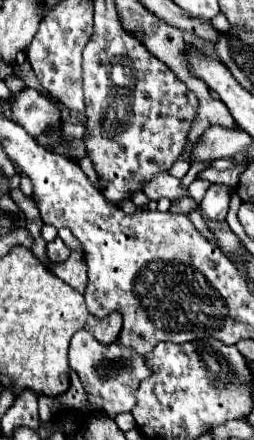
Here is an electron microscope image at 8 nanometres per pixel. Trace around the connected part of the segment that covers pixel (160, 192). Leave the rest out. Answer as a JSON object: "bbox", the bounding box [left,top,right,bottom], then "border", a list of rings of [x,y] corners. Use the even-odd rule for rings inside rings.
{"bbox":[143,172,189,200],"border":[[[161,172],[161,174],[157,174],[151,182],[143,184],[143,192],[145,192],[151,200],[159,200],[159,198],[175,200],[175,198],[189,196],[189,192],[183,190],[181,182],[179,182],[177,178],[173,178],[171,174],[167,174],[167,172]]]}

